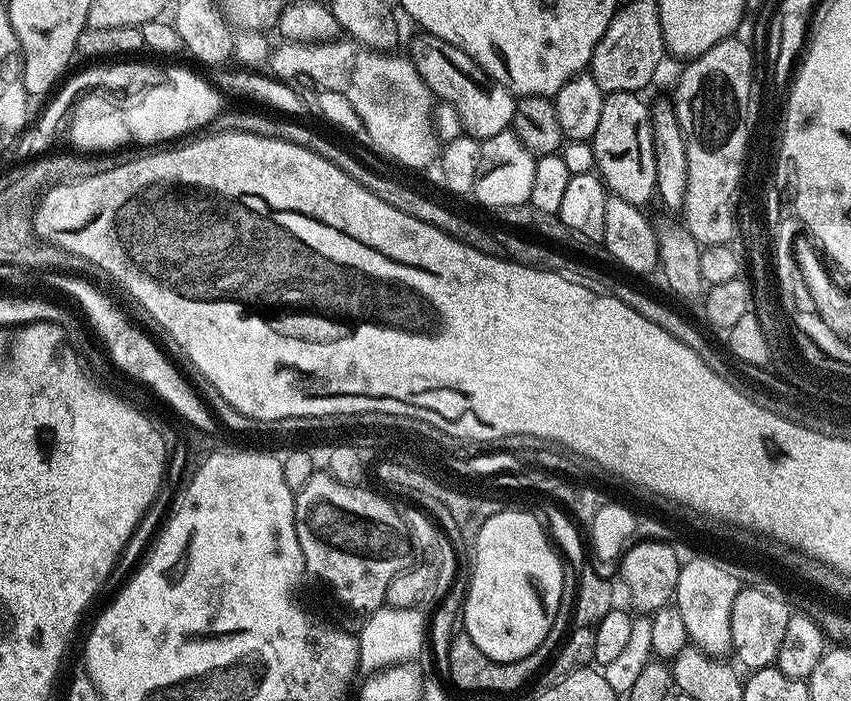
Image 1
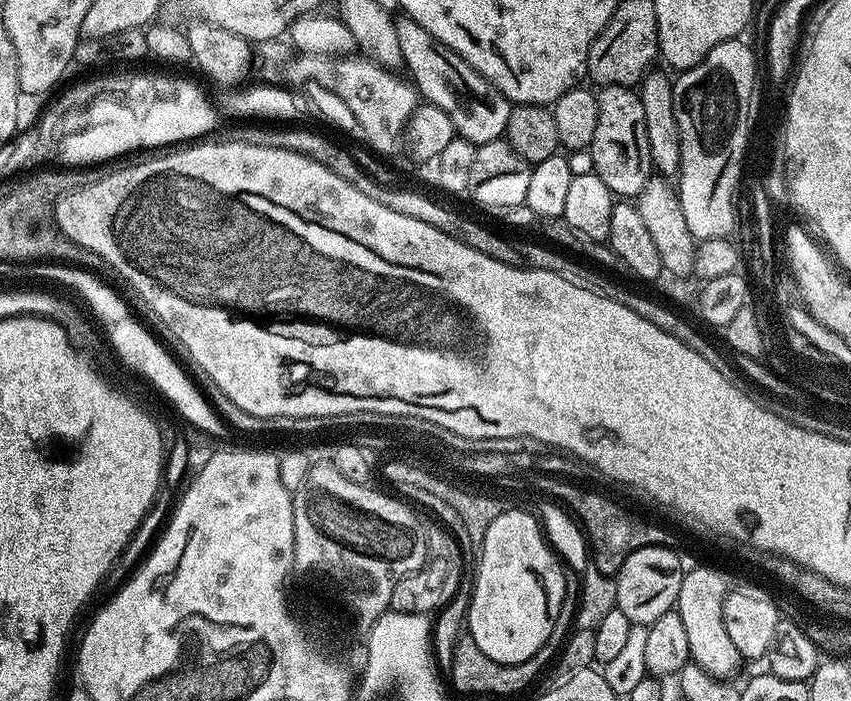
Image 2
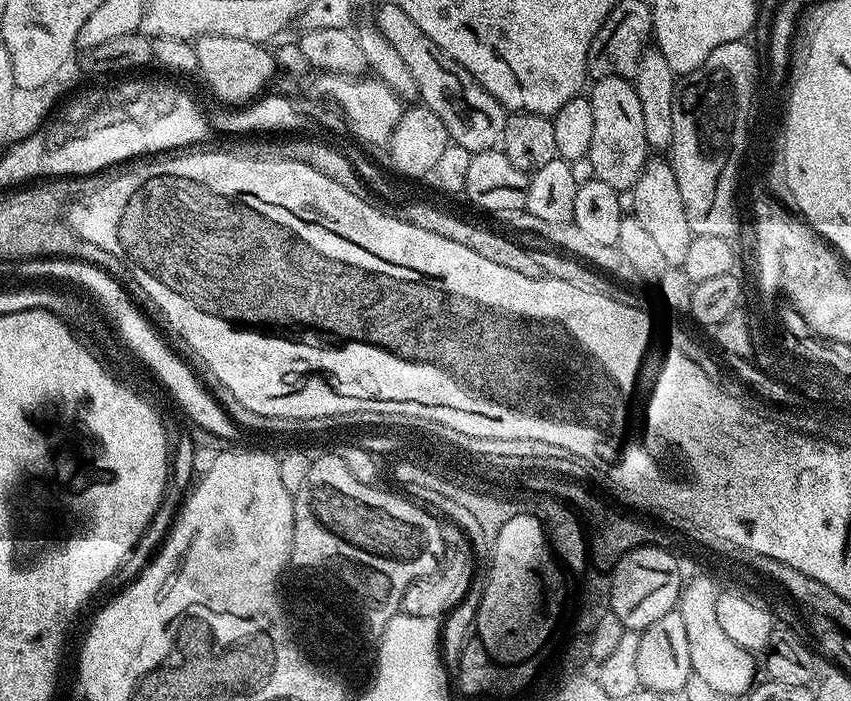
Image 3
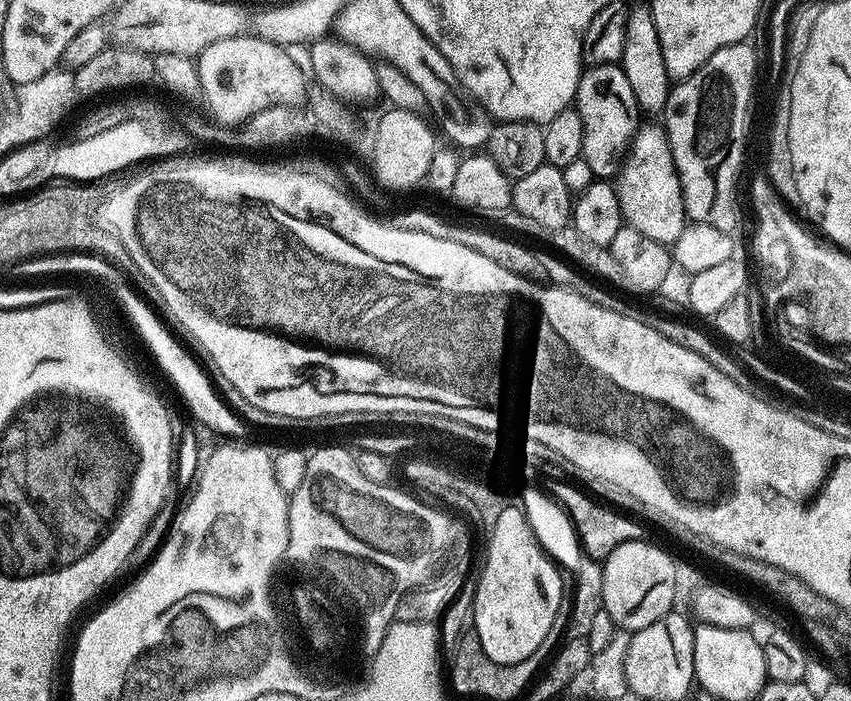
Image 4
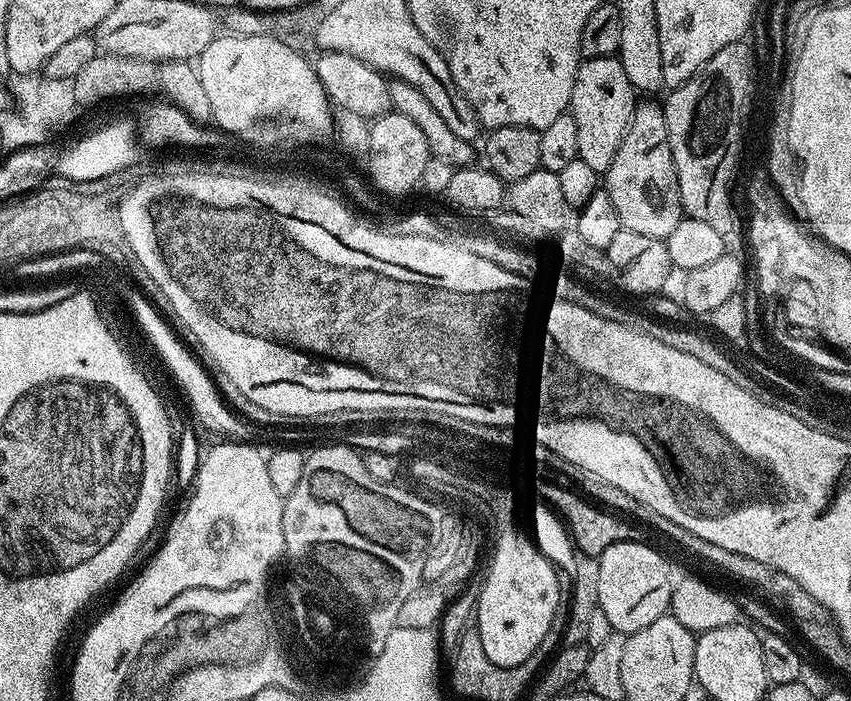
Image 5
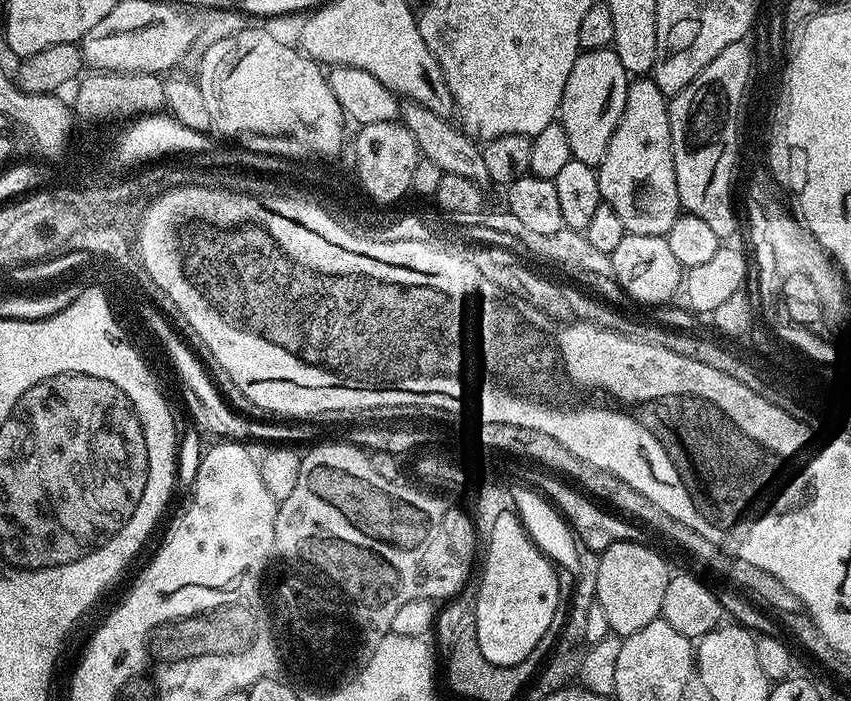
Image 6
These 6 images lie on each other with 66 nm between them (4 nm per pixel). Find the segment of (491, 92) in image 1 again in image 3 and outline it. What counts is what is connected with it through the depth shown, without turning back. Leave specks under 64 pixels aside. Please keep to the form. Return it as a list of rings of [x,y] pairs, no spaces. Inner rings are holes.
[[[388,2],[388,4],[382,5],[380,13],[374,17],[374,23],[384,37],[394,46],[394,50],[398,50],[398,54],[402,57],[402,62],[406,62],[410,74],[414,74],[414,82],[416,83],[419,99],[424,99],[421,100],[423,107],[434,110],[434,114],[438,114],[438,118],[442,118],[442,126],[446,126],[448,139],[451,143],[462,146],[467,152],[471,153],[484,152],[488,148],[496,148],[501,143],[506,109],[465,68],[458,62],[448,59],[436,47],[436,43],[430,38],[426,38],[426,34],[422,34],[419,26],[395,2]]]

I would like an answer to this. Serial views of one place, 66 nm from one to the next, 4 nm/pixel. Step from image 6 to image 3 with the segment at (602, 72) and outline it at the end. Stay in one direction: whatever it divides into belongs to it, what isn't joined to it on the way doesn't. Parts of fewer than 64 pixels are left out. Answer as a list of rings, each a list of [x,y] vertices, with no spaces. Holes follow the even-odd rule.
[[[601,76],[593,84],[596,85],[592,92],[587,93],[594,110],[594,128],[587,157],[593,166],[594,177],[617,190],[631,189],[650,156],[635,83],[623,76]]]

